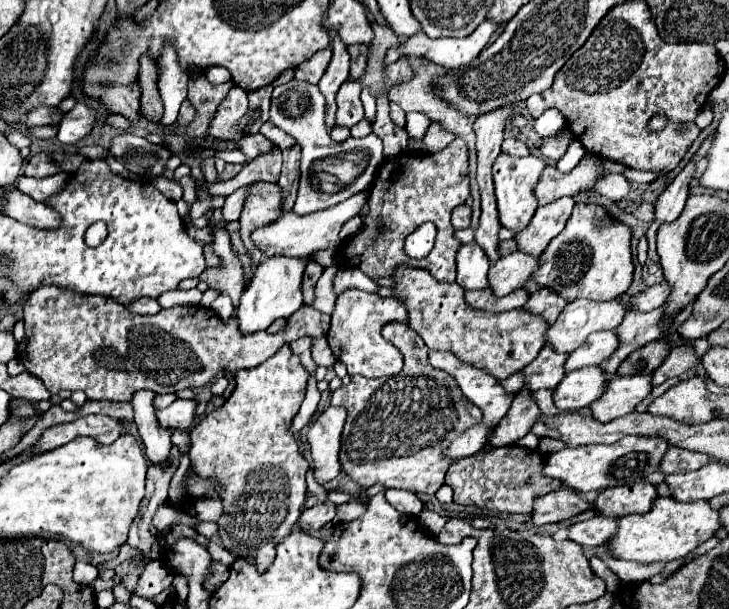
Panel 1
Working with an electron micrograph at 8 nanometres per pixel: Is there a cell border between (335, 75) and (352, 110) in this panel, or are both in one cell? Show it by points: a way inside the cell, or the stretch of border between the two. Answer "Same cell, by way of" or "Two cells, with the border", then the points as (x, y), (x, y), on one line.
Two cells, with the border (335, 125), (335, 117), (337, 112), (336, 96), (338, 90), (340, 89), (340, 86), (342, 86), (342, 84), (344, 84), (344, 82), (348, 79)

